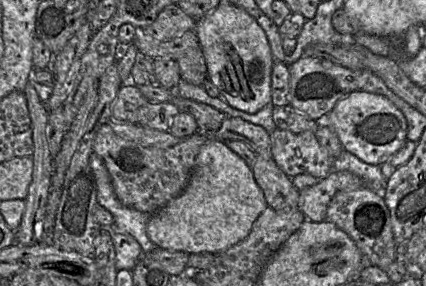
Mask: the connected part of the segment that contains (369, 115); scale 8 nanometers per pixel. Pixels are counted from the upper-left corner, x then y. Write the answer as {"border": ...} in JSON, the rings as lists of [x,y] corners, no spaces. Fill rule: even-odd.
{"border":[[[353,91],[341,98],[325,124],[335,131],[344,150],[371,165],[386,163],[407,140],[407,121],[402,112],[386,97],[365,91]]]}

